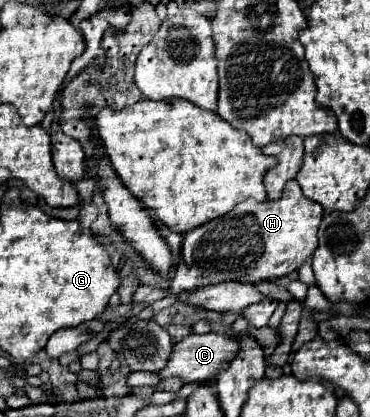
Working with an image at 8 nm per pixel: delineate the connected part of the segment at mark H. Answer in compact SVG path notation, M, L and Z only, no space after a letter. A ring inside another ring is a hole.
M290 181L286 185L286 191L282 199L278 201L256 201L256 199L246 199L230 211L230 215L224 215L222 219L214 219L214 223L206 223L206 227L196 227L194 231L188 231L182 239L182 261L184 265L176 267L176 273L170 281L168 287L148 287L142 285L136 295L134 303L148 303L152 305L158 299L164 299L166 295L176 295L180 291L192 291L198 287L206 287L212 283L222 283L222 281L238 281L238 283L258 283L258 281L270 281L278 277L286 277L302 267L306 259L310 259L318 247L318 227L322 221L324 209L318 207L318 203L310 203L304 195L302 189L298 187L296 181Z

